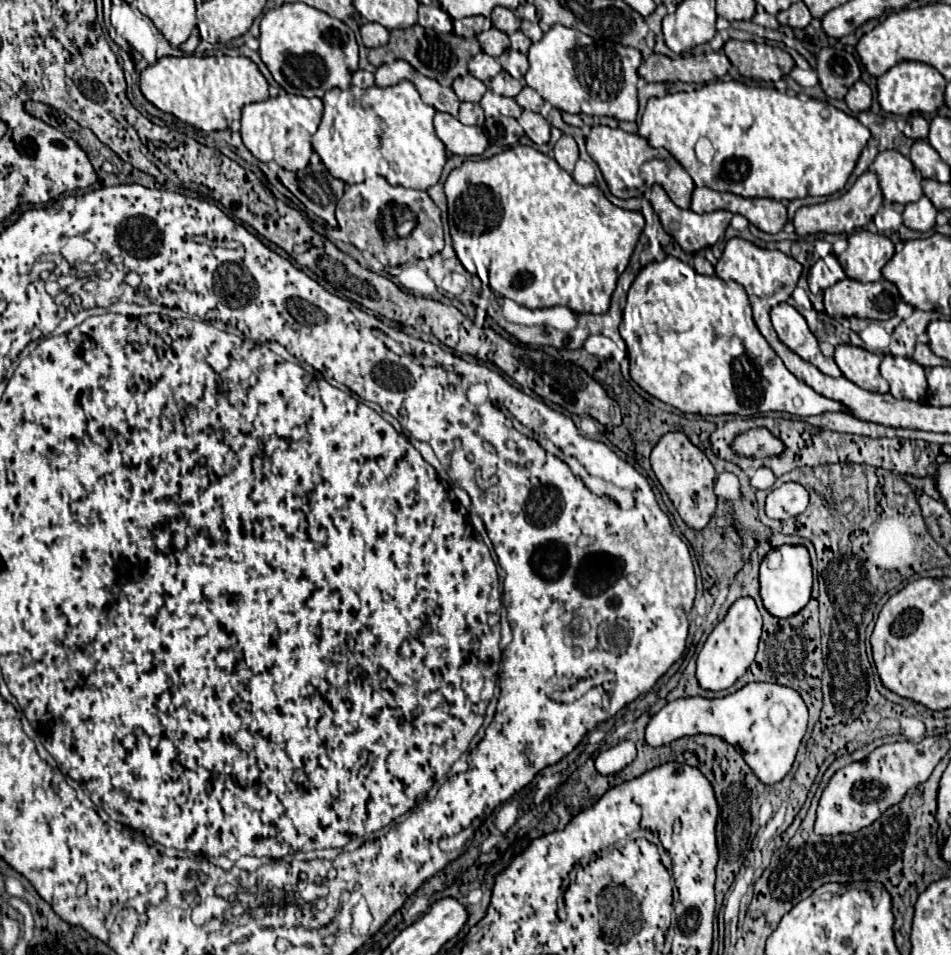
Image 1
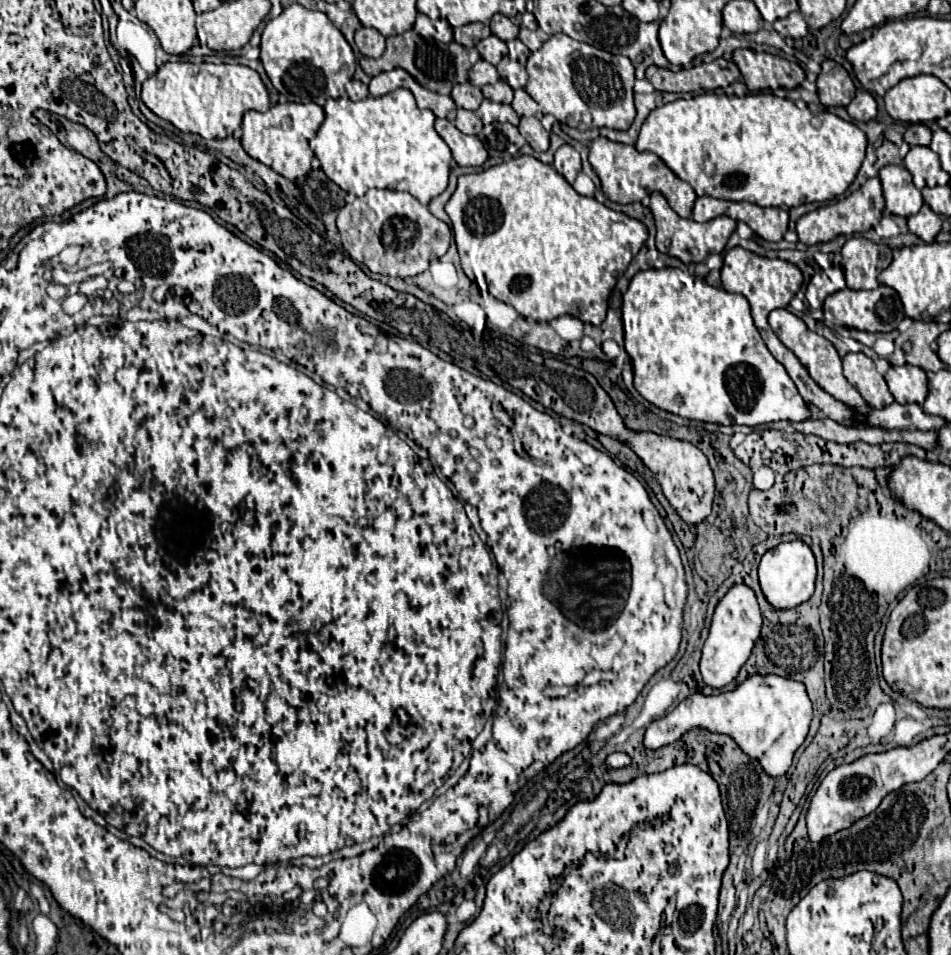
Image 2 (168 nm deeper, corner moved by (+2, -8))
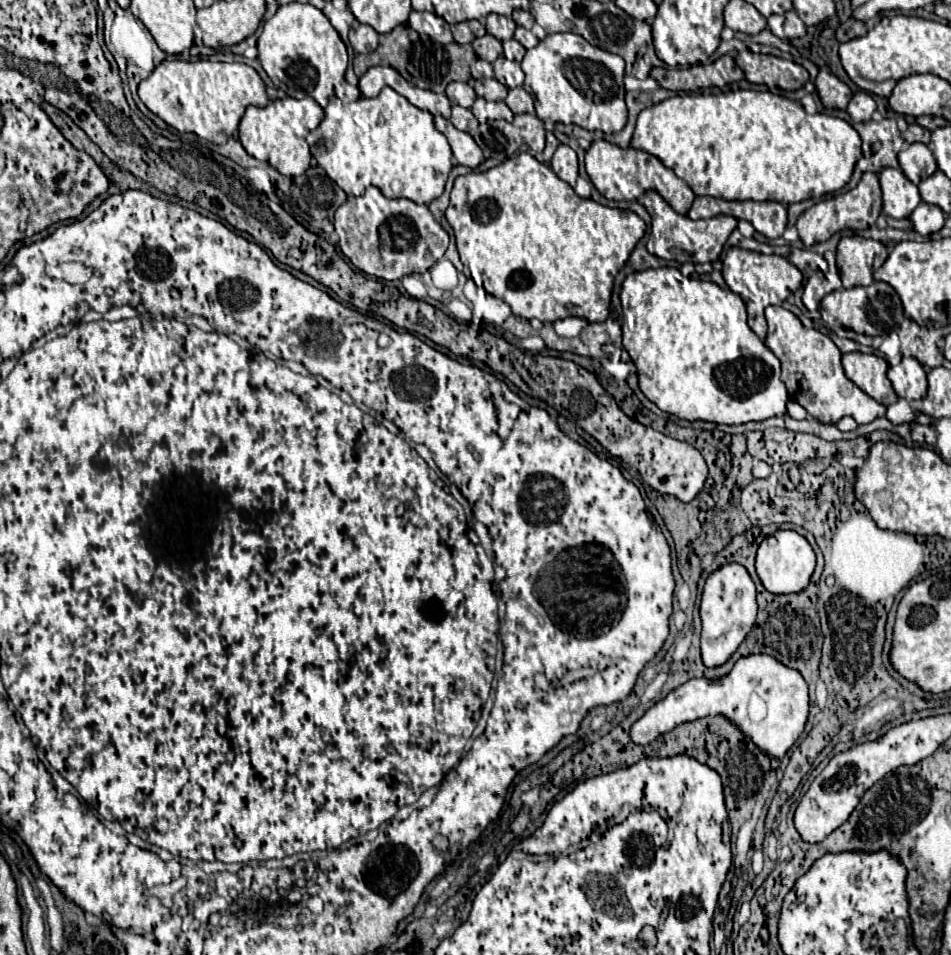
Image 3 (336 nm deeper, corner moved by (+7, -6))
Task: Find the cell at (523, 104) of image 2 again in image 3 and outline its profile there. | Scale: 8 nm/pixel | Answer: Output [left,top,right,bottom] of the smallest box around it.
[506,88,534,114]

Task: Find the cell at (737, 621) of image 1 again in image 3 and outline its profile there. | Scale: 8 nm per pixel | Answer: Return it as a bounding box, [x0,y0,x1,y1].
[700,562,756,666]

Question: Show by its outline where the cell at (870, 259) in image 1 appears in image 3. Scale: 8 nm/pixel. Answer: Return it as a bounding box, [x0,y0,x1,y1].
[836,236,888,286]

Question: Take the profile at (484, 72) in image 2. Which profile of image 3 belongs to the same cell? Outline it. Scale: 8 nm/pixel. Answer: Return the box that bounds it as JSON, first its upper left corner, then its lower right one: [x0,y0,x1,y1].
[472,60,492,78]

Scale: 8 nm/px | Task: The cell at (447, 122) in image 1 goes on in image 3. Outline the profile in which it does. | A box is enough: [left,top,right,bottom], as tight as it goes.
[434,116,484,168]

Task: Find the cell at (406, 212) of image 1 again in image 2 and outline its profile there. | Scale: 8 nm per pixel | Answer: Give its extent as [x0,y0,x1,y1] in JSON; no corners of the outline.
[337,188,451,278]

